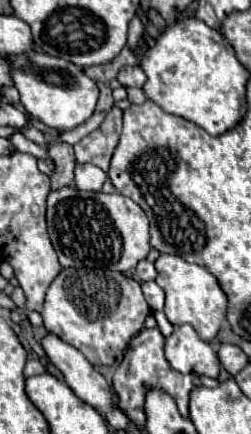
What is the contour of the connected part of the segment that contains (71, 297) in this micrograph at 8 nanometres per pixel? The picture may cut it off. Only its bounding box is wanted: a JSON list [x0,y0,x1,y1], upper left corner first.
[42,269,150,367]

